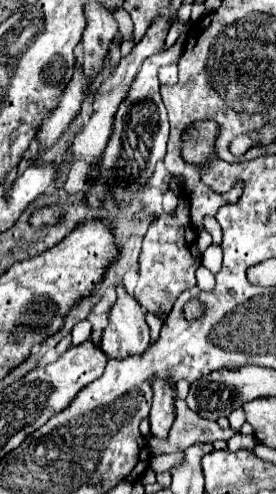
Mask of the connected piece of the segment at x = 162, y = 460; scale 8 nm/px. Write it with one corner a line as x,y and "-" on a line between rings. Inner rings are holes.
178,452
178,454
158,454
158,456
152,456
150,468
152,468
154,472
172,470
172,466
174,466
176,462
180,462
180,458
182,458
182,452

